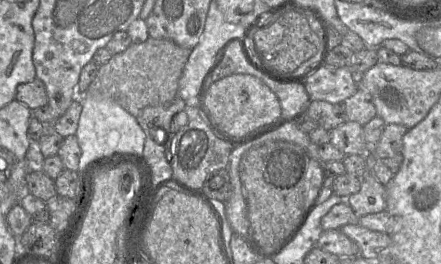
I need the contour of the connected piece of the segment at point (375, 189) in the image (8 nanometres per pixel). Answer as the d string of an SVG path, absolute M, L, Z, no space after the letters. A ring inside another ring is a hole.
M371 173L362 177L359 192L350 195L345 201L353 209L356 218L386 210L386 187Z

